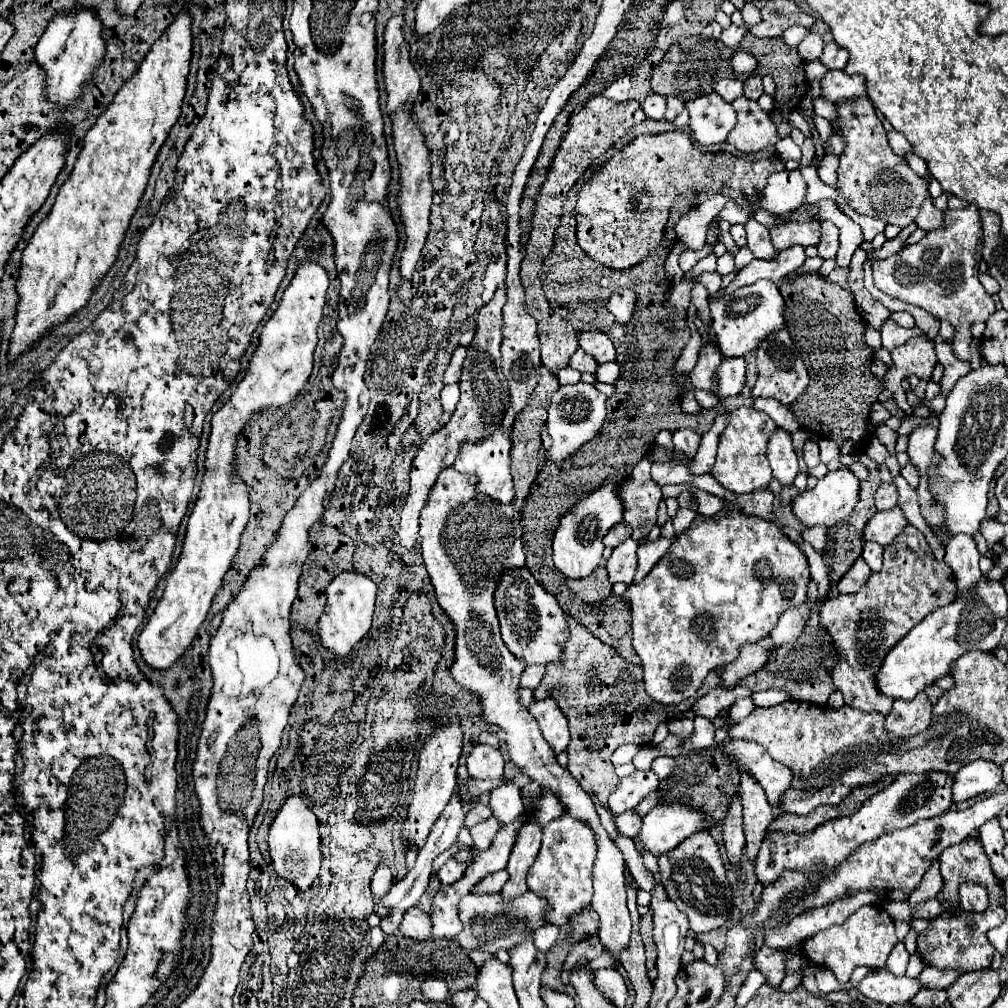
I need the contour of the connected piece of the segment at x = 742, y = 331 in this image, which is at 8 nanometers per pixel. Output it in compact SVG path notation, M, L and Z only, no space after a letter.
M758 280L722 300L710 300L710 332L716 334L716 344L722 356L744 356L756 350L766 336L786 328L784 310L786 306L778 286L770 280Z

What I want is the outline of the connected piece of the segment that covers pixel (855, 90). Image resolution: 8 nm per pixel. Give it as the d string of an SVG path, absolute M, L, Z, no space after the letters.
M828 70L822 82L822 96L830 102L858 98L866 94L864 76L848 76L842 70Z

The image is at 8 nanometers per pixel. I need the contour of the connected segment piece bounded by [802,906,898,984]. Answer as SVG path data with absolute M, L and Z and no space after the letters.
M862 906L844 924L830 926L824 932L808 936L804 940L802 954L808 958L810 964L832 970L840 984L848 984L852 970L856 966L868 966L872 970L882 970L886 966L886 958L892 952L896 942L898 942L898 938L894 934L894 922L888 916L888 912L884 916L884 910L878 906Z

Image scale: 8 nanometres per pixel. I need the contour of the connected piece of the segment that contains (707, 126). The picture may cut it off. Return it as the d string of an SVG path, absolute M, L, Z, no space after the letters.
M712 92L688 102L686 108L690 112L690 130L698 144L708 146L726 142L736 124L736 112L730 102Z

